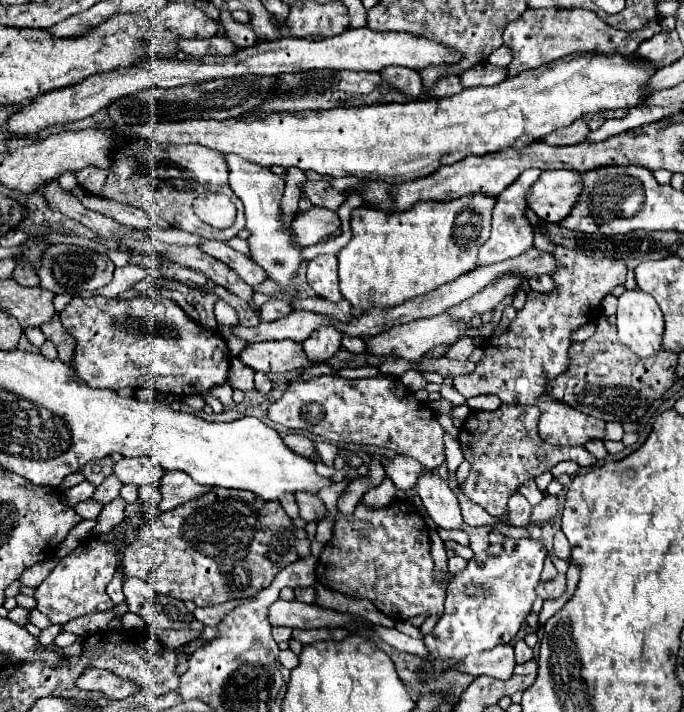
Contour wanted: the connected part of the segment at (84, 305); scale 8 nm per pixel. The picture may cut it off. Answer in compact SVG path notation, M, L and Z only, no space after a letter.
M76 296L60 312L60 322L76 340L72 368L92 388L154 388L164 394L188 396L206 394L212 386L228 380L230 352L224 338L190 320L174 300L162 296L138 296L132 300Z

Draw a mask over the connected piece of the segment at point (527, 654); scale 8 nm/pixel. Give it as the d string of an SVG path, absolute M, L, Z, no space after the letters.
M518 640L518 642L514 644L514 650L516 650L516 662L518 662L518 664L528 662L528 660L532 660L532 658L534 658L532 648L530 648L524 640Z

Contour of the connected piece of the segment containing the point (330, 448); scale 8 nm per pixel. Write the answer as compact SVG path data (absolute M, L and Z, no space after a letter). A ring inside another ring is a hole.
M315 441L314 446L322 461L327 466L332 466L339 449L328 442Z

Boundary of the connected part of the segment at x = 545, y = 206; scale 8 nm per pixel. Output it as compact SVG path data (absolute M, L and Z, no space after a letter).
M548 170L526 194L528 206L548 222L562 222L582 192L580 174L570 170Z

